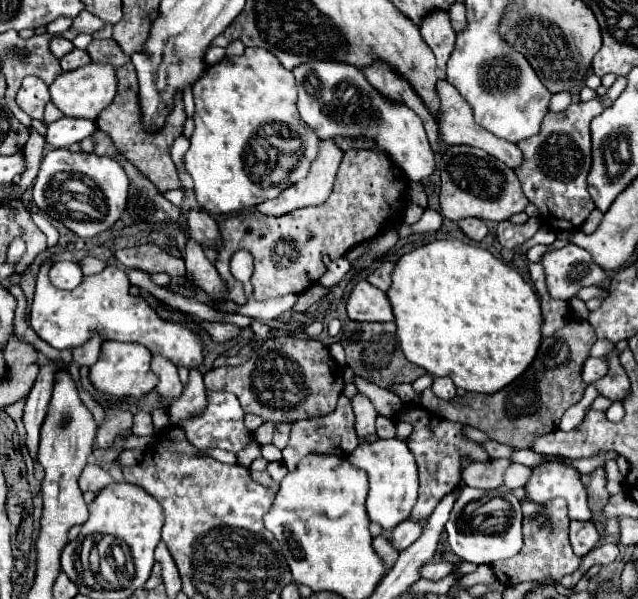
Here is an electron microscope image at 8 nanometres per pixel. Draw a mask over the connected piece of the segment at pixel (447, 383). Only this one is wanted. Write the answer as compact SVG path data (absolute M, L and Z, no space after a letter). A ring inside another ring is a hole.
M436 377L432 383L432 391L440 399L454 399L456 397L456 385L448 377Z

